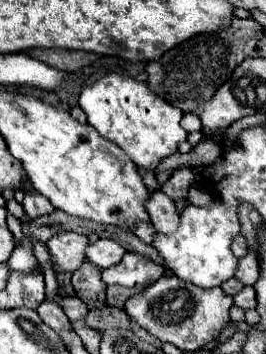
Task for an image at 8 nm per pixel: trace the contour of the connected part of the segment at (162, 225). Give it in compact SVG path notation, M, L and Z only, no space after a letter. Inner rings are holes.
M155 191L147 201L147 211L153 227L159 233L173 233L179 227L179 211L175 203L161 191Z

